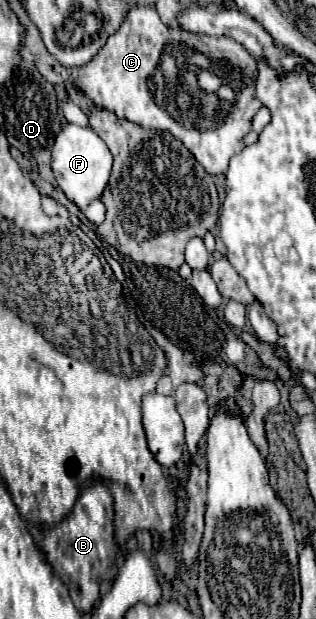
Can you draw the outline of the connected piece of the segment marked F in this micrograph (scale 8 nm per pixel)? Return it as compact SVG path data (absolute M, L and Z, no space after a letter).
M68 123L56 137L52 149L52 171L56 175L58 187L66 193L66 197L74 205L78 205L84 211L84 207L88 207L90 201L102 197L104 187L108 185L110 171L112 171L112 153L92 129L84 129Z

